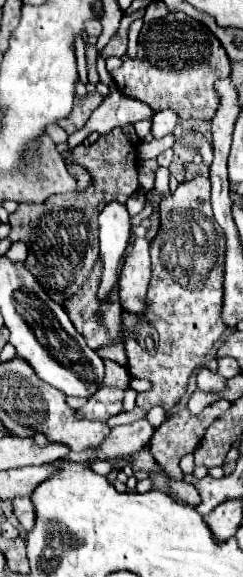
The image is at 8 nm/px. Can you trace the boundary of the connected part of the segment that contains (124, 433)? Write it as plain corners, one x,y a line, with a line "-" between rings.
143,417
143,419
137,419
129,425
113,427
111,435
105,439
101,449
97,449
97,453
73,453
71,451
69,459
79,461
79,463
91,463
97,459
121,457
121,455
135,453
135,449
141,449
149,443
153,431
155,431
155,427

